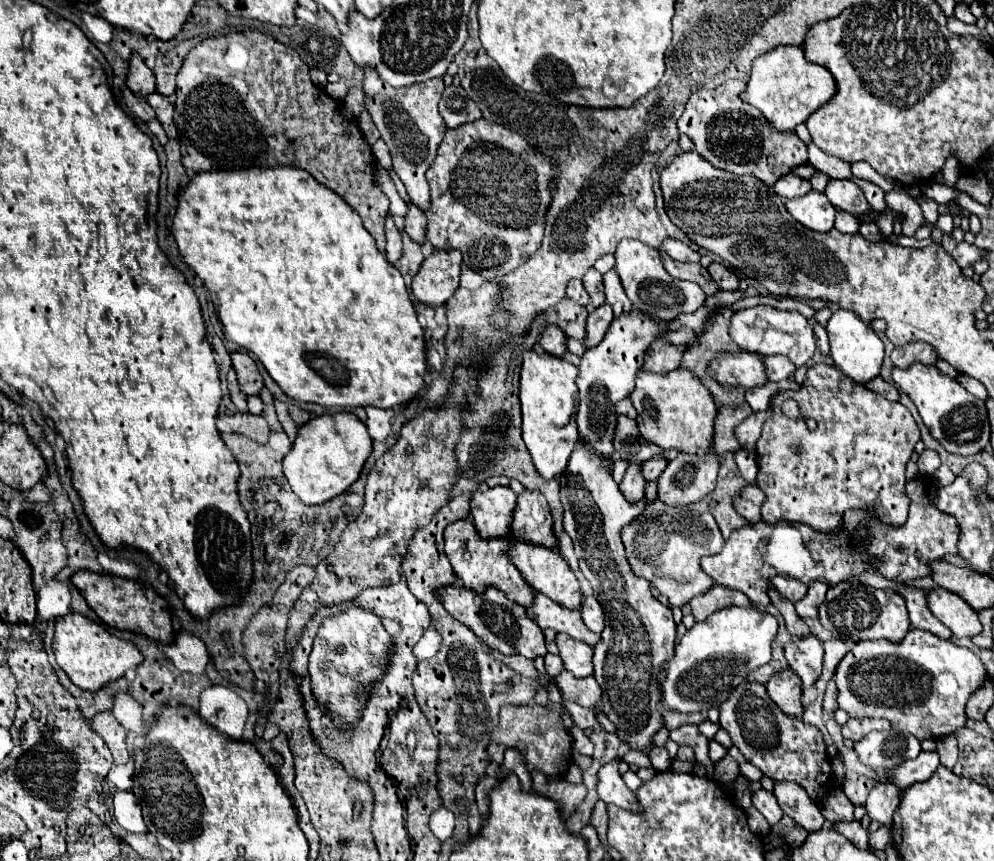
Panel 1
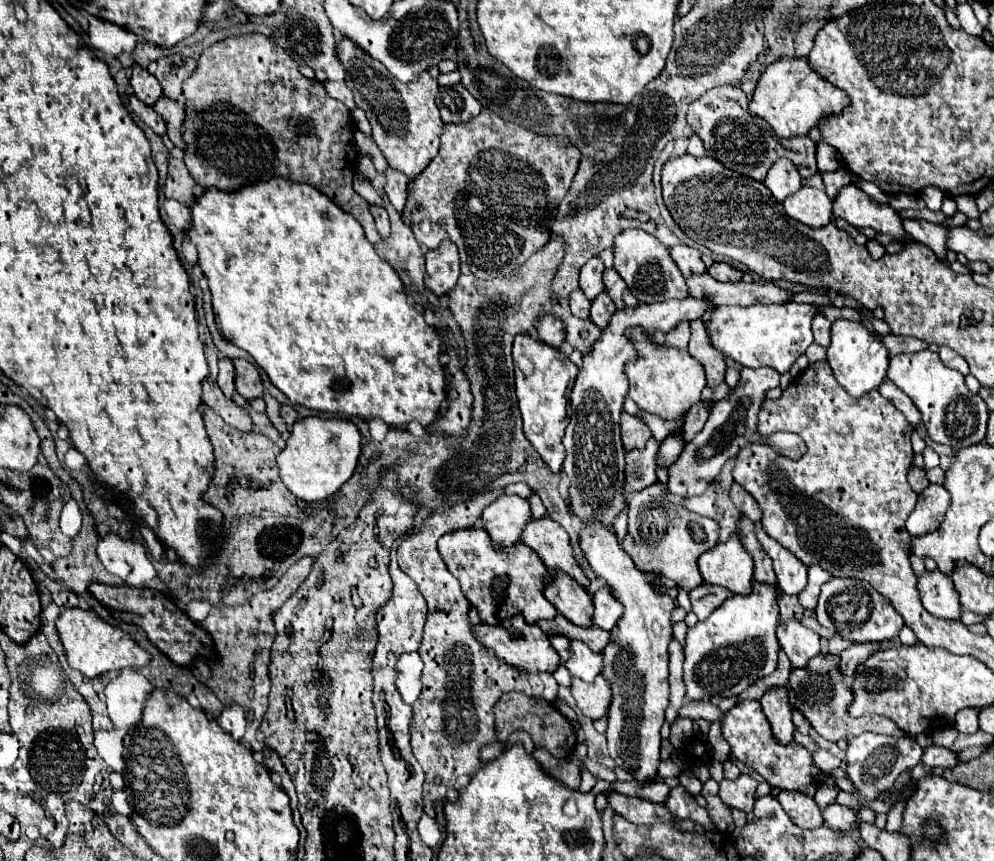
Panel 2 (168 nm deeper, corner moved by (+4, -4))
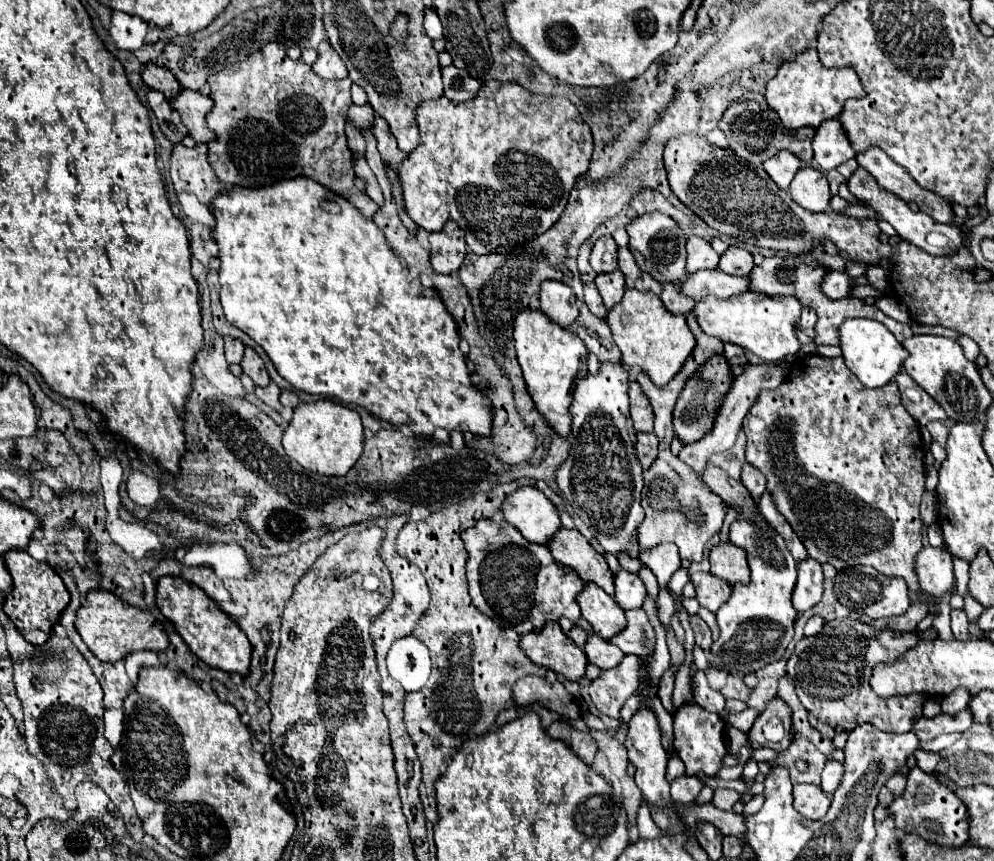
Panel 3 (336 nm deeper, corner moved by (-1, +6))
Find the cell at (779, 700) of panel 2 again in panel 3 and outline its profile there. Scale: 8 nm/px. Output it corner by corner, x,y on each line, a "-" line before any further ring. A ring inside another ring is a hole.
775,696
757,716
747,736
751,748
771,748
775,752
787,750
791,744
791,708

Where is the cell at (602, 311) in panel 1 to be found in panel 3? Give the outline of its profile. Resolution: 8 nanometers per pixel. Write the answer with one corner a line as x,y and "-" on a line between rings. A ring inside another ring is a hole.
619,268
613,270
611,274
597,274
595,282
597,282
597,290
603,298
603,304
607,308
613,308
615,304
621,302
623,288
625,288
625,276

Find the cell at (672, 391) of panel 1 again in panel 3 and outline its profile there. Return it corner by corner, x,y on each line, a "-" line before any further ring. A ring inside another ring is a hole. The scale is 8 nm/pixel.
625,288
623,302
619,302
615,310
609,310
607,324
623,354
623,364
639,366
657,386
665,386
681,370
695,346
695,336
689,330
685,316
671,314
663,306
661,298
649,290
641,292
635,288

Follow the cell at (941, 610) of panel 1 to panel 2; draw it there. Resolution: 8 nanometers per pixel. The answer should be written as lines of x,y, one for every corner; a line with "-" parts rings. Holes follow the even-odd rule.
934,570
934,572
924,572
918,578
918,590
924,608
946,620
958,620
962,616
962,604
958,600
958,592
950,580
950,576

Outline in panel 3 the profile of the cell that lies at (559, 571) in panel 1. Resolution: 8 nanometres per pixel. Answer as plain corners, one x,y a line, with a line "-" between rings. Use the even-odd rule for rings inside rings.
587,584
577,602
583,618
603,640
611,640
615,634
619,634
619,630
623,630
623,624
627,624
625,612
619,610
617,602
595,584

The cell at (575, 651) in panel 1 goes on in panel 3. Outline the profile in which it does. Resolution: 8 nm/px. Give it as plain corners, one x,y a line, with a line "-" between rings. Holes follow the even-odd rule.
595,634
589,636
589,640
585,644
585,654
587,654
589,662
595,664
595,666
599,666
601,670
615,668
623,660
623,656
625,656
615,644
605,642
605,640
601,640

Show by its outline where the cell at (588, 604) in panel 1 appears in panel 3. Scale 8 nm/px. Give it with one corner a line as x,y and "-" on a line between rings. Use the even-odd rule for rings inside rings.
619,570
615,576
615,602
623,610
631,610
643,606
645,598
647,598
647,588
639,578
639,574

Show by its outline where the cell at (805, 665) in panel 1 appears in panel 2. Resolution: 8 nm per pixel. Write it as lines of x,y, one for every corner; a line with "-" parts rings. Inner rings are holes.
788,620
784,624
778,624
776,636
792,668
804,668
810,658
820,654
820,636
814,630
804,628
800,622

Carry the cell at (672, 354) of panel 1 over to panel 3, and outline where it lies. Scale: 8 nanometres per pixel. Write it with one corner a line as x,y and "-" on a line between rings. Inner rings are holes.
673,282
663,284
661,300
663,300
665,308
673,314
687,314
695,306
695,300
687,298
683,292
679,292
679,284
673,284

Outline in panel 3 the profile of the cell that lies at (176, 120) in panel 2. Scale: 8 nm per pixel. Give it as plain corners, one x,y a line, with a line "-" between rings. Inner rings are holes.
183,90
175,100
171,100
171,106
181,114
183,124
189,128
189,134
197,144
207,144
215,138
215,132
209,130
205,122
205,116
213,106
207,94

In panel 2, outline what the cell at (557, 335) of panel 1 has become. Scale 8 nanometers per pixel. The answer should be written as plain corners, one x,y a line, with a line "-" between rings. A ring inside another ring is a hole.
546,314
538,324
538,338
552,348
560,348
564,342
564,324
558,318

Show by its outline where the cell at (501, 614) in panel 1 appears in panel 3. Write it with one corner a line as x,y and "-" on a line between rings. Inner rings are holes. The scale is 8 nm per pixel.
549,622
541,634
529,632
521,636
521,648
535,664
545,666
571,682
585,678
587,656
555,622

